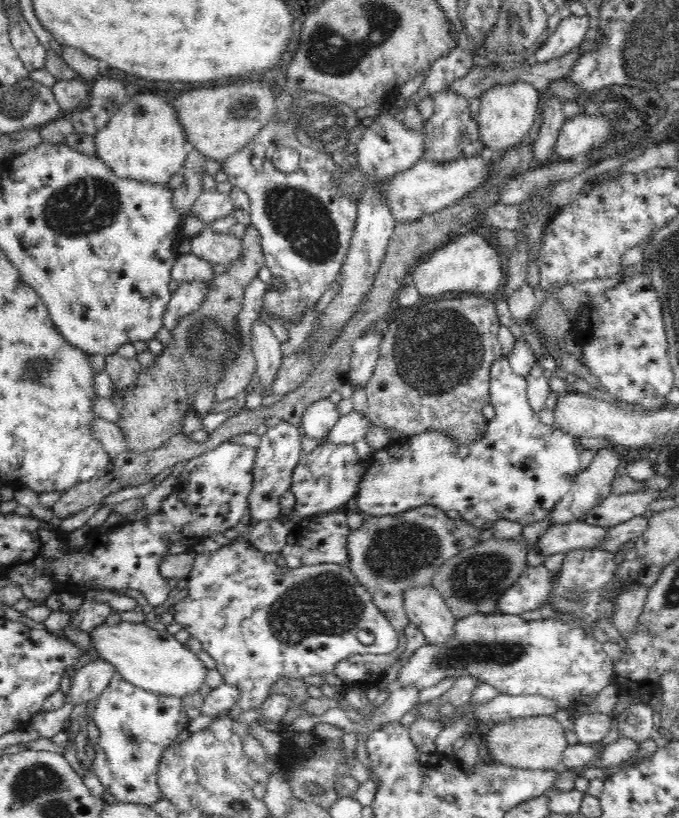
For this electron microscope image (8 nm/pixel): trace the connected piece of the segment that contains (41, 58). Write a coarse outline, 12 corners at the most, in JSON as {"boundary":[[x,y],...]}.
{"boundary":[[19,4],[4,6],[12,46],[29,72],[45,68],[46,52]]}

